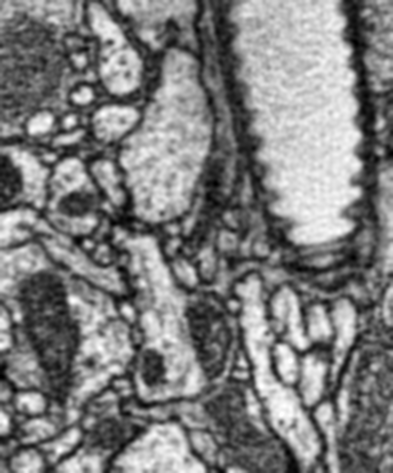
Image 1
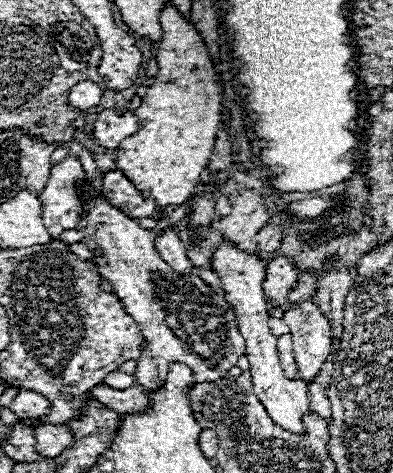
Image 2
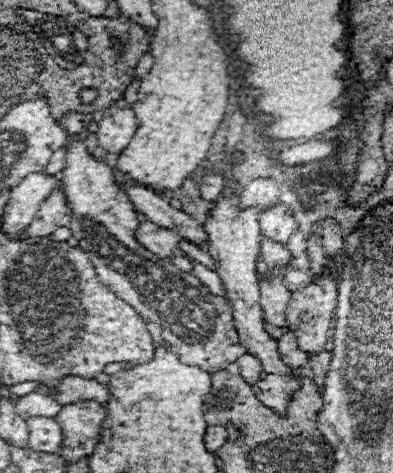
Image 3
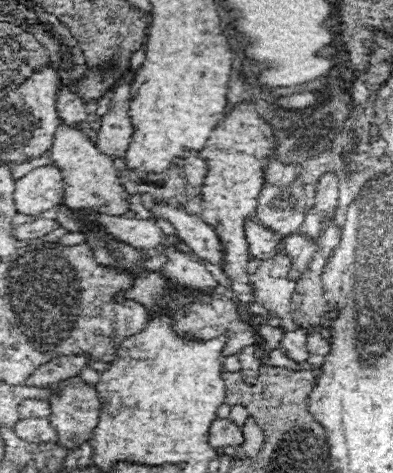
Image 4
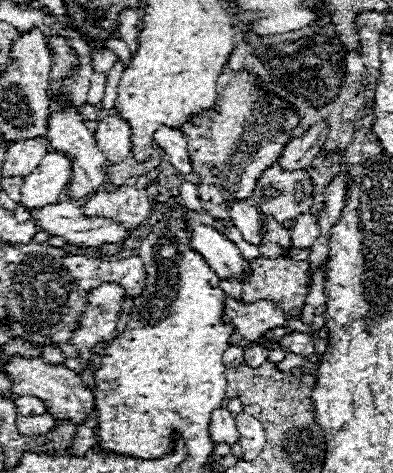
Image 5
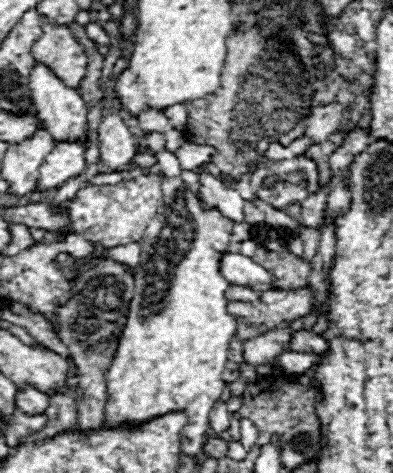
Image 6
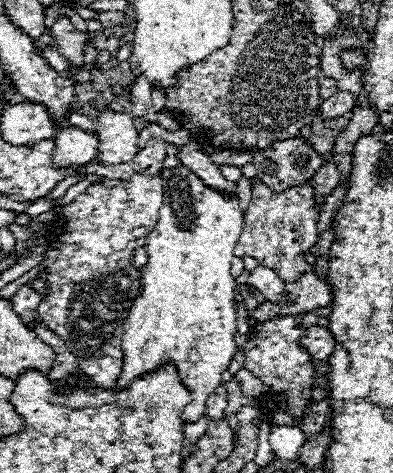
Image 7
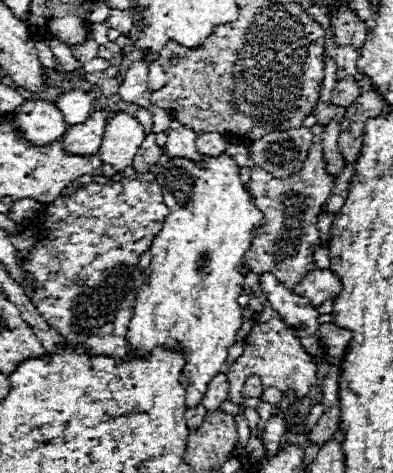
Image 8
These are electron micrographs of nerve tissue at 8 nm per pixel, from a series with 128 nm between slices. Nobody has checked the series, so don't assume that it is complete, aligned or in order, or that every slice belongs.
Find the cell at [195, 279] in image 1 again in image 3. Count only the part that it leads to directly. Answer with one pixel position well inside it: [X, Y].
[161, 241]

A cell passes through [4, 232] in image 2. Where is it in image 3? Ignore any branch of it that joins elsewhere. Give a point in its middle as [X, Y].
[37, 188]

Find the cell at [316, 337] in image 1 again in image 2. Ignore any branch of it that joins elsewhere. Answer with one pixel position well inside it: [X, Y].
[306, 285]

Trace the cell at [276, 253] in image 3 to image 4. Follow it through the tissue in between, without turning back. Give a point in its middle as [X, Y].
[262, 242]

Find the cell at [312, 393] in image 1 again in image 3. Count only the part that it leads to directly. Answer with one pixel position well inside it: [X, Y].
[311, 313]

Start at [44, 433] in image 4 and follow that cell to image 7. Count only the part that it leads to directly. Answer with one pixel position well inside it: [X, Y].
[0, 418]

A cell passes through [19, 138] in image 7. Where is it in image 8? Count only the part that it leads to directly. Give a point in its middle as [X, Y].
[43, 123]

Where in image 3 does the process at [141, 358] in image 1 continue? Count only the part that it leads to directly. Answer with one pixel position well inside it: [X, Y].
[182, 315]

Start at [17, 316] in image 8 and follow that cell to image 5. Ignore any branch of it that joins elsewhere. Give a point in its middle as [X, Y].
[62, 390]

